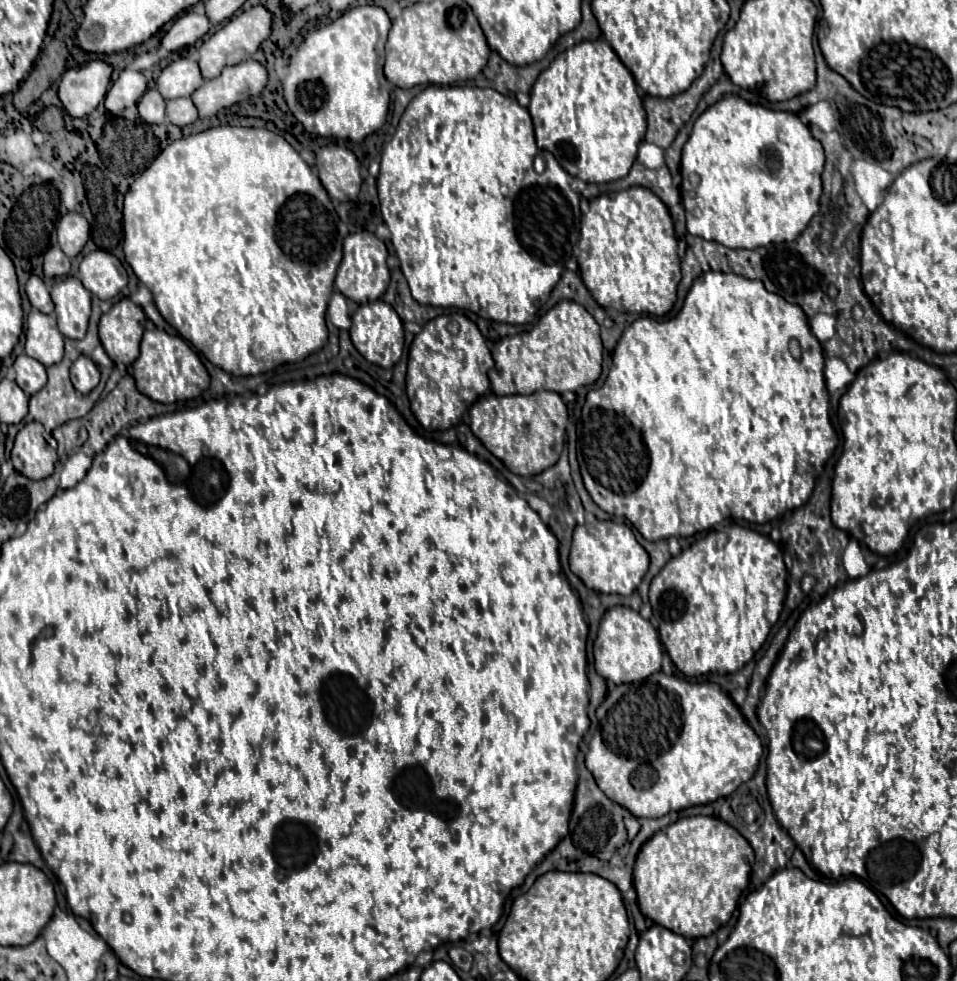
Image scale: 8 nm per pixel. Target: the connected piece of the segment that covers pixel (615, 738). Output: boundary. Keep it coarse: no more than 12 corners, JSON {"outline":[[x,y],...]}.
{"outline":[[714,682],[610,684],[586,768],[634,816],[732,794],[762,742]]}

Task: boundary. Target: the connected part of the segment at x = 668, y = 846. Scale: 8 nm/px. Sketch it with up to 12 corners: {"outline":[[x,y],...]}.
{"outline":[[688,816],[638,852],[644,916],[700,938],[748,886],[752,846]]}

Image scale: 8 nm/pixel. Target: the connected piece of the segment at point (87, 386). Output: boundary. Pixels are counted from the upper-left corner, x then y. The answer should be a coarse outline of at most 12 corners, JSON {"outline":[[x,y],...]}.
{"outline":[[88,356],[70,368],[72,384],[88,394],[98,386],[100,370]]}

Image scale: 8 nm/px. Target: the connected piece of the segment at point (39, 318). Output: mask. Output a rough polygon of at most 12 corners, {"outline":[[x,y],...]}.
{"outline":[[32,310],[26,354],[44,366],[64,356],[52,314]]}

